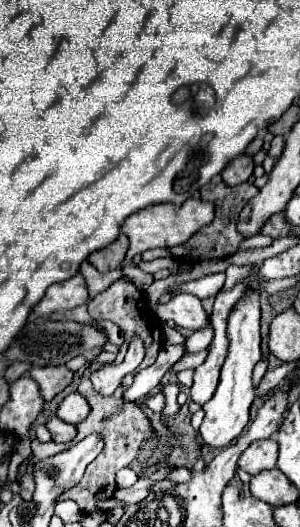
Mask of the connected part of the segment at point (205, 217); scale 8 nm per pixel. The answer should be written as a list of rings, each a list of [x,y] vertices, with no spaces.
[[[187,199],[181,207],[173,209],[171,203],[155,203],[151,207],[145,207],[141,211],[137,211],[135,215],[129,215],[123,225],[121,231],[129,237],[129,251],[121,264],[123,276],[132,281],[141,291],[146,291],[153,283],[153,275],[145,272],[138,272],[138,267],[132,264],[132,258],[137,253],[143,253],[147,249],[153,247],[173,247],[173,245],[181,245],[185,243],[193,233],[197,233],[201,227],[205,227],[207,223],[211,223],[211,219],[215,217],[215,207],[213,203],[205,203],[201,199]]]

